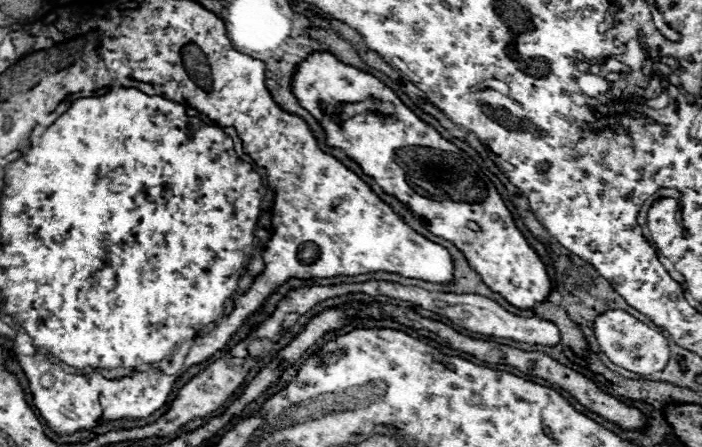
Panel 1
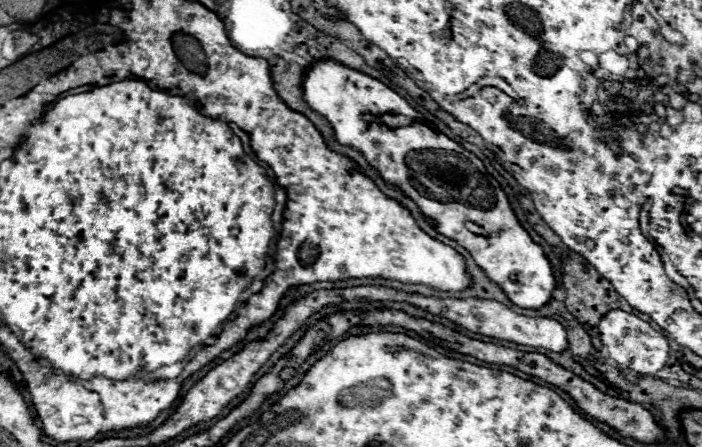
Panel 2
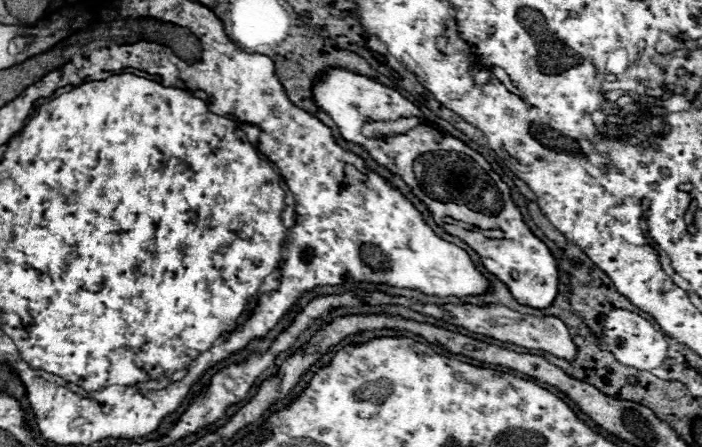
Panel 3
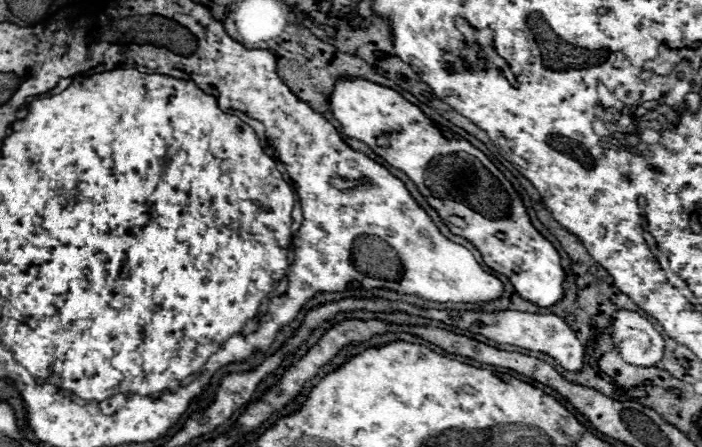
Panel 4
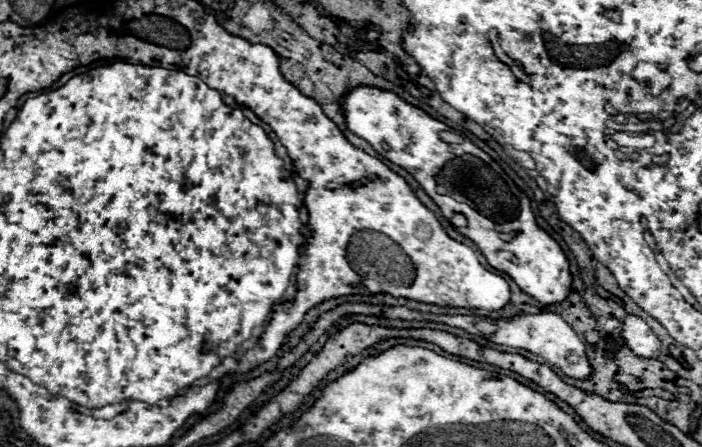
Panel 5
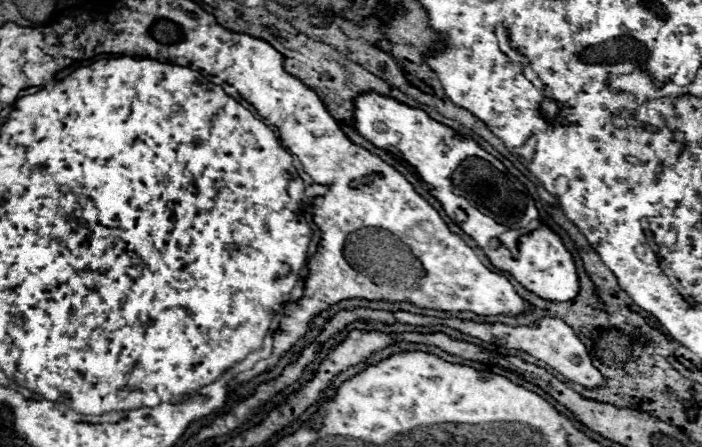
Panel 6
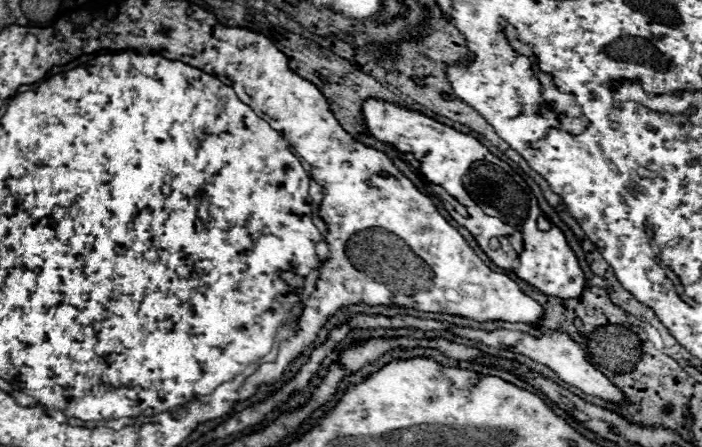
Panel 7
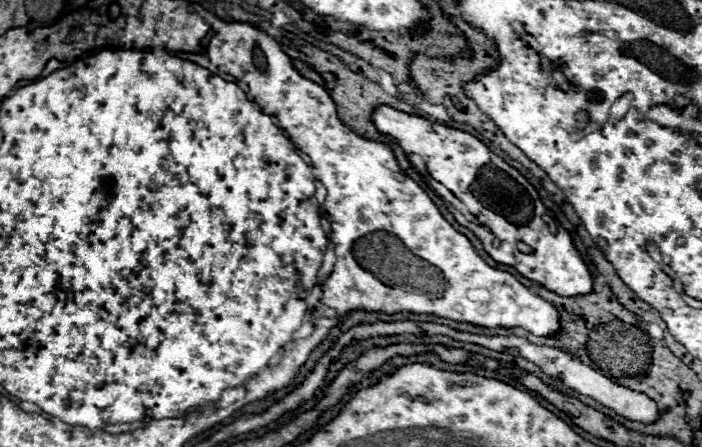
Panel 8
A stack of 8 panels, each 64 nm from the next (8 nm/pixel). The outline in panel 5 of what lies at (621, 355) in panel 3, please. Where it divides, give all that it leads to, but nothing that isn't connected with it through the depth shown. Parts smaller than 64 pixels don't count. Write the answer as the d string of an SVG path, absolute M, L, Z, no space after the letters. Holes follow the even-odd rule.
M628 316L624 320L622 340L636 356L642 356L642 358L658 358L660 356L658 336L638 316Z

